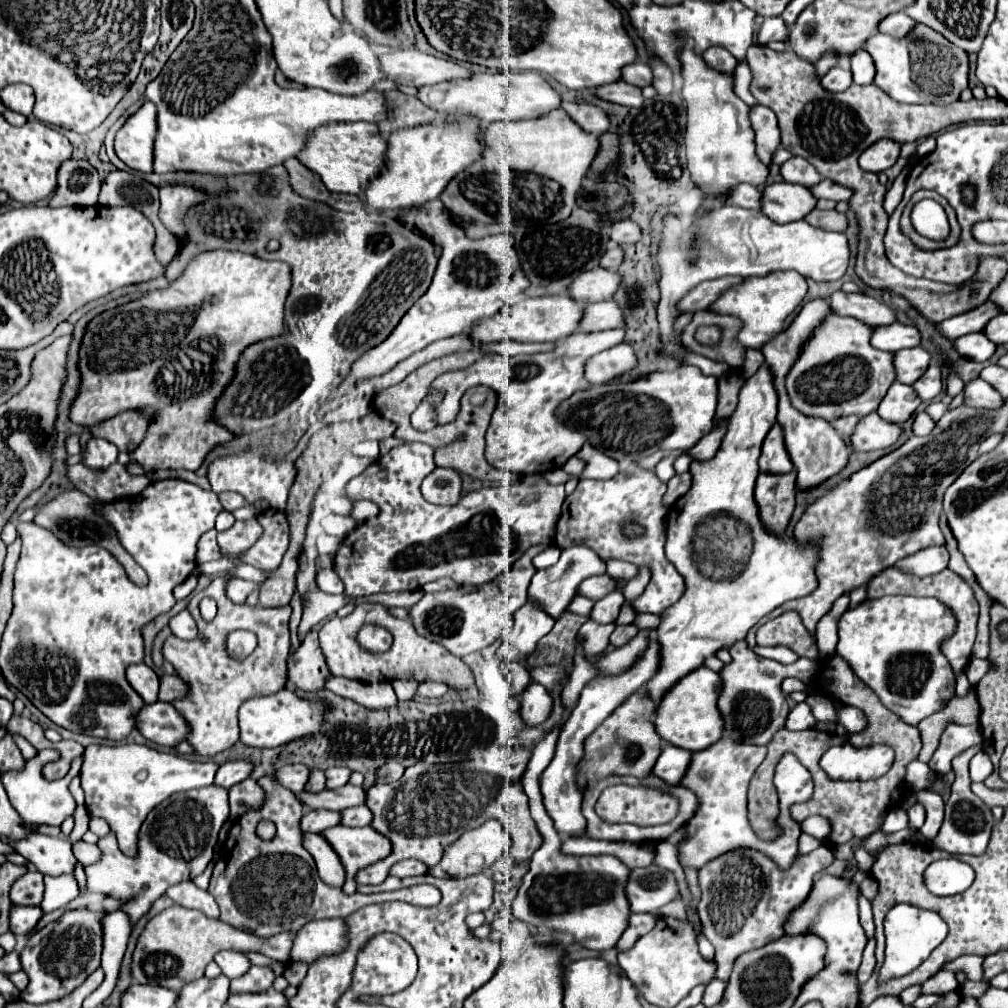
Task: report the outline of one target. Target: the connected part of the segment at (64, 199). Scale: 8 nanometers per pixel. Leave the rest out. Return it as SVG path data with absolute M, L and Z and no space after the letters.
M66 159L58 169L58 189L50 199L50 207L96 205L100 185L98 171L88 161Z

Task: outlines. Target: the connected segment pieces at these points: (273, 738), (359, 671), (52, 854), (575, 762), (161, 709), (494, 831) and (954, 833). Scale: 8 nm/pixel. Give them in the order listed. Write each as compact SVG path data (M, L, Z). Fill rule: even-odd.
M280 689L276 695L266 695L266 697L252 697L248 703L244 703L238 711L238 727L240 727L240 741L248 747L282 747L292 741L312 737L320 733L320 727L324 723L324 713L330 707L320 701L310 701L302 699L296 695L294 689Z
M360 603L348 617L330 619L320 629L320 645L322 645L324 657L326 657L326 663L332 675L342 675L342 677L356 679L362 683L394 681L394 679L404 679L410 675L414 675L420 681L444 681L452 689L466 689L466 687L472 687L474 683L470 669L460 661L460 657L452 655L442 645L418 635L410 619L392 617L388 607L382 603ZM364 623L386 627L394 635L394 645L386 653L376 653L376 655L364 653L364 649L360 649L354 639L356 629L360 629L360 625Z
M50 835L28 837L28 841L16 841L12 845L22 857L26 857L40 873L62 875L74 871L74 855L68 841Z
M656 639L650 641L650 647L644 651L644 657L640 657L640 661L628 669L628 673L622 673L620 677L594 677L582 691L578 705L574 707L574 711L570 713L568 721L564 723L558 741L556 741L556 753L554 759L550 761L550 765L546 767L546 771L540 777L540 787L542 787L542 795L544 795L544 805L548 815L554 819L556 831L558 833L566 833L566 835L582 835L586 829L586 819L580 811L582 805L582 795L576 783L576 769L580 765L580 757L584 757L584 739L610 715L614 713L632 693L640 691L650 677L656 673L658 663L660 663L660 653L658 653L660 645Z
M156 701L142 709L138 717L138 729L152 743L170 749L174 749L180 741L186 741L190 733L190 725L182 713L176 711L174 705L162 701Z
M488 819L480 827L466 831L452 845L448 845L444 849L440 865L434 865L430 873L436 877L468 877L468 875L480 873L484 867L488 867L488 863L490 865L496 863L510 849L510 845L512 845L512 837L504 829L504 825L498 819Z
M968 749L964 753L960 753L960 757L956 757L952 761L952 769L956 773L956 781L952 785L952 795L946 803L946 817L944 817L944 823L942 823L942 829L940 833L936 835L936 839L932 841L934 847L940 847L948 853L968 853L968 855L982 855L988 847L988 841L990 841L990 833L992 833L992 827L994 827L994 817L992 817L992 811L970 791L970 777L968 777L968 761L974 757L974 753L978 751L976 749Z

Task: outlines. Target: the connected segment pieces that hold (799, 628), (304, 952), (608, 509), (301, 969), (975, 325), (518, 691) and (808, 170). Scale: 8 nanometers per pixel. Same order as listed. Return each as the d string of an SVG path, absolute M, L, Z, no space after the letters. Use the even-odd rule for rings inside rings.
M786 611L780 617L764 623L756 631L758 645L784 645L796 651L800 657L818 659L816 639L804 629L802 619L796 611Z
M346 919L308 921L296 931L290 951L290 961L302 961L312 965L320 957L340 955L348 945Z
M632 463L628 471L618 473L608 481L592 481L582 479L572 495L566 497L562 505L562 517L556 527L554 543L560 549L568 549L572 545L586 545L600 553L606 559L622 559L634 565L642 565L650 569L650 585L646 587L642 599L632 603L636 613L656 613L660 615L670 605L674 605L684 593L684 581L676 567L666 559L666 513L664 507L666 483L660 481L652 471L646 471ZM638 523L644 533L638 537L626 537L622 533L624 525Z
M286 963L284 977L288 979L290 985L298 987L298 985L302 983L302 979L306 977L306 971L308 971L308 965L300 965L300 963Z
M988 301L988 303L976 307L976 309L968 311L968 313L956 315L956 317L940 323L938 329L942 331L942 335L946 335L946 337L950 337L950 339L958 339L958 337L962 337L962 335L968 335L968 333L974 333L974 331L982 331L984 325L986 325L992 317L1000 315L1000 313L1002 313L1000 307L994 305L992 301Z
M508 661L502 663L502 667L504 667L506 675L508 675L508 681L512 685L514 695L522 695L524 689L528 687L528 683L530 683L528 669L524 665L520 665L520 663L508 663Z
M792 157L788 159L782 167L782 177L786 183L800 183L800 185L808 185L808 187L814 187L822 181L822 175L808 163L804 161L802 157Z

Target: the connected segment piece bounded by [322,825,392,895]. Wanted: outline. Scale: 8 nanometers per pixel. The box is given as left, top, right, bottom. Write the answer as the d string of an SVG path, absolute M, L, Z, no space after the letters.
M336 825L322 833L340 853L340 861L344 865L346 881L342 890L347 895L356 891L356 873L376 861L382 861L390 855L392 843L388 837L378 833L376 829L368 827L344 827Z

